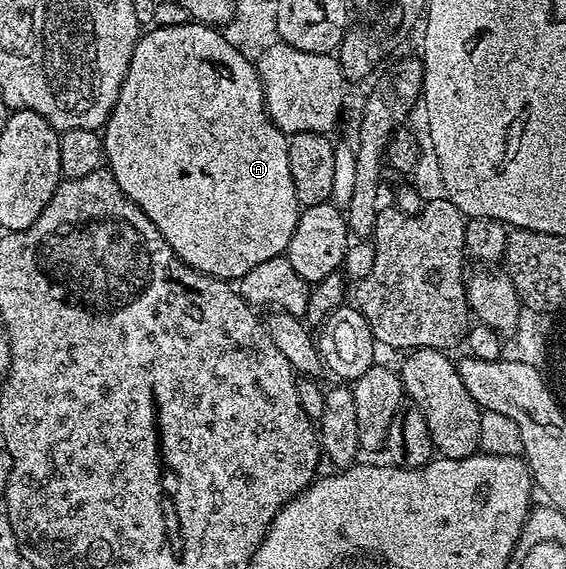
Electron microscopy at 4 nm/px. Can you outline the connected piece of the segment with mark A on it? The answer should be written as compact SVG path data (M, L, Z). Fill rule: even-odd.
M204 23L148 28L133 47L129 71L121 83L117 103L107 116L107 124L103 126L101 136L105 165L113 175L117 187L121 187L123 194L130 197L137 207L141 207L145 215L149 215L149 219L157 227L157 231L161 231L169 247L173 247L175 254L187 265L192 265L194 269L207 273L210 277L238 279L253 271L257 263L265 263L265 259L286 254L287 244L297 227L301 212L299 200L293 191L293 175L289 171L289 137L275 126L267 113L267 101L263 98L263 84L256 62L227 43L218 28Z

